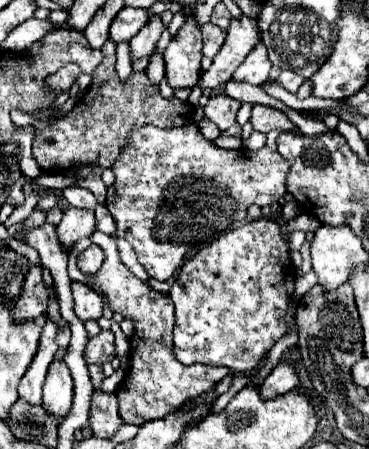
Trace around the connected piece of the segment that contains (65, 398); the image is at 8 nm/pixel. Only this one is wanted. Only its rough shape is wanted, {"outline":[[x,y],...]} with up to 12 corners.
{"outline":[[64,360],[48,368],[42,406],[64,418],[74,384]]}

